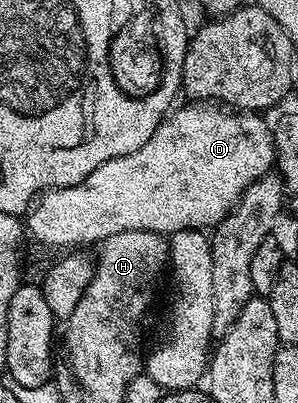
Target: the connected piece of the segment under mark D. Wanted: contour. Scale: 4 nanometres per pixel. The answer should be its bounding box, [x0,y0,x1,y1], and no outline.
[26,99,277,247]

